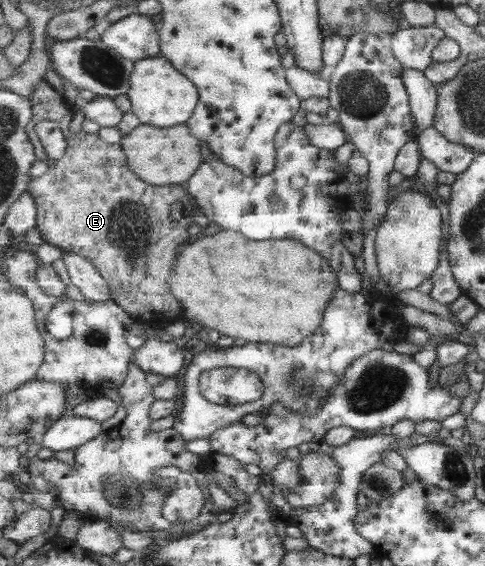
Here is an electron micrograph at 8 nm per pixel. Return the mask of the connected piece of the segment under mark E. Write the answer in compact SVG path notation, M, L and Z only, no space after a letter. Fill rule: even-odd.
M43 80L43 82L36 87L36 90L34 90L34 93L32 93L30 97L33 104L33 119L30 123L28 123L27 131L31 137L31 141L35 144L35 151L39 157L39 160L46 160L48 162L48 171L44 175L34 178L29 185L28 190L28 192L36 199L38 205L39 215L37 216L37 226L42 232L42 238L44 238L45 243L58 246L58 248L60 248L60 250L62 250L64 253L76 252L76 254L82 254L82 257L86 256L86 258L88 258L88 260L90 260L97 267L97 270L102 274L102 277L108 281L112 299L121 308L124 308L124 311L131 314L135 320L139 320L142 323L148 323L151 327L162 326L165 328L168 326L168 324L170 324L170 322L174 322L174 320L176 320L176 318L182 314L182 306L180 306L178 298L176 298L175 294L172 294L172 290L170 290L170 278L172 278L172 264L176 262L176 256L178 256L178 246L188 242L188 238L190 238L190 224L192 224L192 215L199 213L199 204L196 202L195 197L192 196L190 192L186 192L186 194L184 194L182 184L160 186L153 185L148 181L142 180L131 169L127 154L125 153L122 144L110 144L109 142L102 140L98 132L86 133L84 131L80 131L79 133L76 133L76 135L70 132L70 122L74 120L74 105L68 103L64 95L58 94L58 92L52 88L52 85L47 84L46 81ZM43 120L59 122L64 134L66 135L66 140L68 141L69 145L67 146L67 153L60 160L54 160L48 156L47 150L45 149L41 138L37 133L36 125ZM176 202L186 204L186 206L182 207L184 217L180 220L172 220L172 204L176 204ZM128 258L134 258L134 260L136 260L136 266L130 266L130 264L128 264ZM124 282L128 282L130 284L130 290L128 290L127 294L124 292L124 290L122 290L122 284L124 284Z

